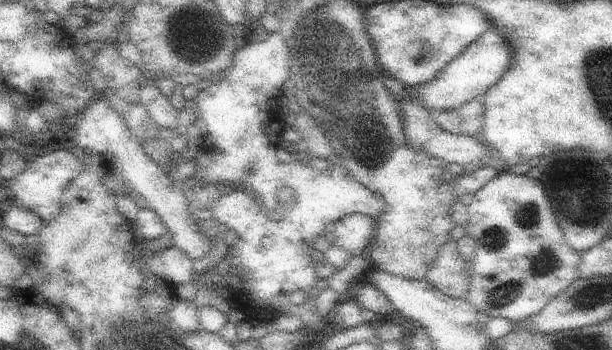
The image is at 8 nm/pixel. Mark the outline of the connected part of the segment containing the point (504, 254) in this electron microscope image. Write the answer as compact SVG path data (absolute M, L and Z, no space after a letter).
M506 170L478 189L467 206L467 223L464 228L475 238L477 255L471 263L471 289L466 300L479 311L492 317L518 321L539 313L551 300L562 294L579 278L581 256L567 242L560 228L544 185L530 176L516 175Z

